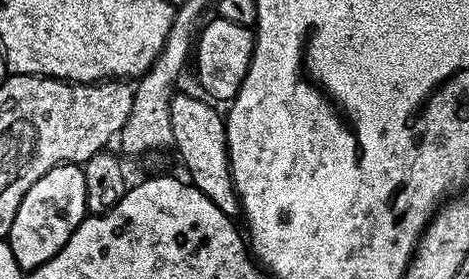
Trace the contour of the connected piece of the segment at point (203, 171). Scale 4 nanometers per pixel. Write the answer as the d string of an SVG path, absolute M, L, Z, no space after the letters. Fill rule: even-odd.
M181 91L171 96L169 119L172 125L173 146L189 173L189 182L208 196L221 212L235 218L241 214L241 200L231 175L225 118L220 111L218 113L212 107L214 105L211 102L204 101Z

